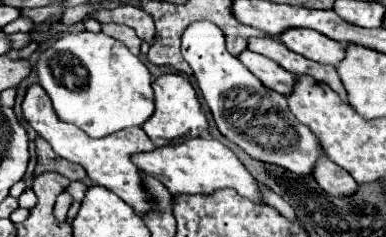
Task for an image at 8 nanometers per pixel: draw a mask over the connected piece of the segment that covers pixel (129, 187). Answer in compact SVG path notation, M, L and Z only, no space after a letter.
M33 84L23 100L23 116L27 118L27 122L39 132L41 138L45 138L51 148L65 160L81 164L87 172L87 176L99 184L105 186L107 190L115 192L119 198L123 198L137 214L149 214L155 210L155 200L153 196L145 190L143 180L141 180L141 172L139 168L131 162L133 154L139 152L151 152L157 146L149 140L149 136L143 132L143 128L125 128L123 132L115 132L111 136L105 138L91 138L87 136L81 128L77 128L75 124L67 124L63 120L59 120L59 116L53 112L51 100L47 98L45 90L39 84Z

